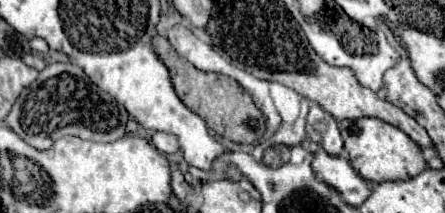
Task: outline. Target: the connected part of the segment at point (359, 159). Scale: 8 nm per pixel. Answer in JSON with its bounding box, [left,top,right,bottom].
[340,119,426,183]

